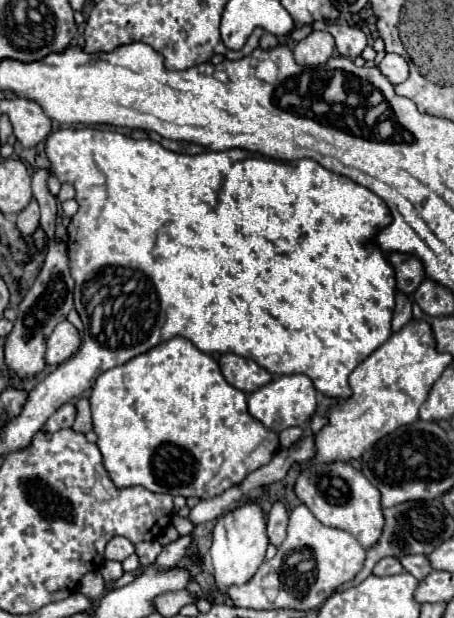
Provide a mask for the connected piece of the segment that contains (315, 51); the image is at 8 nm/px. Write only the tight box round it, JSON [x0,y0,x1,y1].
[295,32,335,66]

